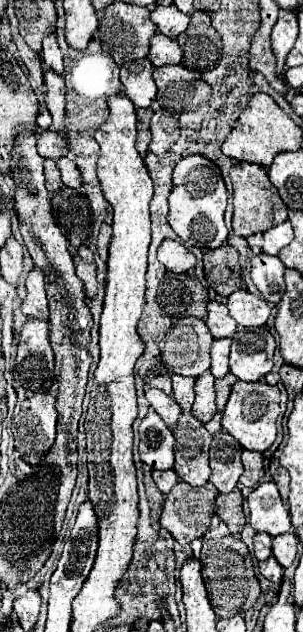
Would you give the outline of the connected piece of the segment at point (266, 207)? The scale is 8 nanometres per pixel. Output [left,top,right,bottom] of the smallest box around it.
[229,162,287,236]

